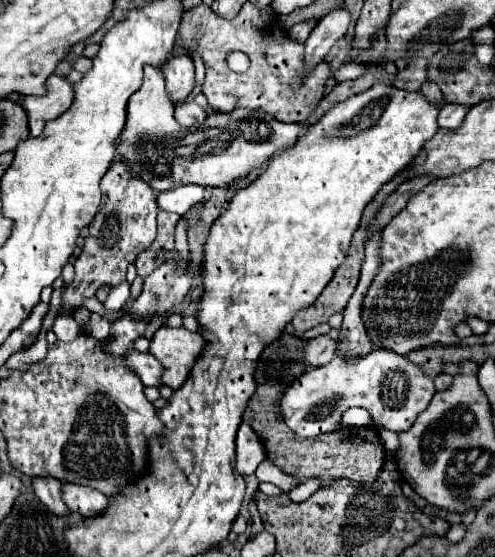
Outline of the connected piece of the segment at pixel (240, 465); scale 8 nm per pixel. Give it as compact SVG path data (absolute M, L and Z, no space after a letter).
M241 424L236 436L236 463L239 474L255 474L257 466L266 459L266 452L261 440L249 424Z

